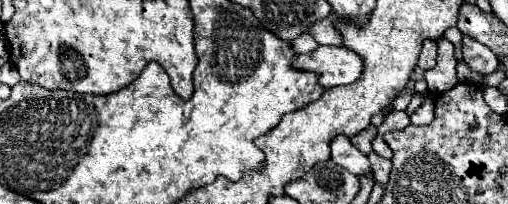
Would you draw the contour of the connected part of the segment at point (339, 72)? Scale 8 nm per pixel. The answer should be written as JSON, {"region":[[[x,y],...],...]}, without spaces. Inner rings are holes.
{"region":[[[318,46],[318,50],[310,54],[296,56],[292,60],[292,68],[302,72],[314,72],[318,84],[324,90],[352,84],[356,78],[360,78],[362,72],[360,56],[340,46]]]}

